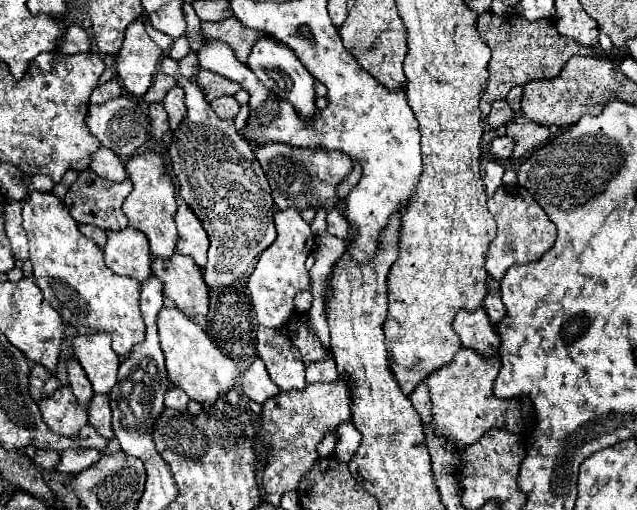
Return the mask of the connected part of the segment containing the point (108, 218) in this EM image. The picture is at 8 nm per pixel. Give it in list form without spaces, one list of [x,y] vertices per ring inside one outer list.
[[[83,170],[77,180],[71,184],[71,188],[67,190],[65,196],[65,208],[69,210],[69,214],[79,222],[79,224],[95,224],[103,230],[123,230],[129,222],[127,216],[121,210],[123,200],[129,196],[133,184],[131,180],[123,180],[123,182],[111,182],[105,178],[99,178],[93,170]]]

